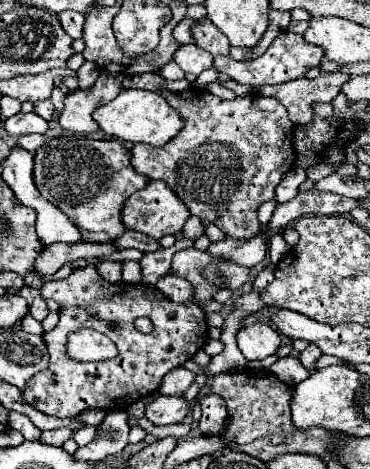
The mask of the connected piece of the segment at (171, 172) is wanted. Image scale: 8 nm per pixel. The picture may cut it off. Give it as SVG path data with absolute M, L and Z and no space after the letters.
M190 87L182 93L158 89L158 93L166 97L166 101L178 111L178 115L184 121L184 127L162 149L150 149L148 145L134 145L130 159L134 171L148 179L166 181L166 185L184 201L190 215L214 223L226 233L226 237L250 239L256 235L264 235L256 219L256 211L262 203L274 199L276 185L296 161L294 123L290 121L286 107L278 105L274 97L258 97L258 95L246 95L246 97L236 97L234 101L224 101L200 87Z

